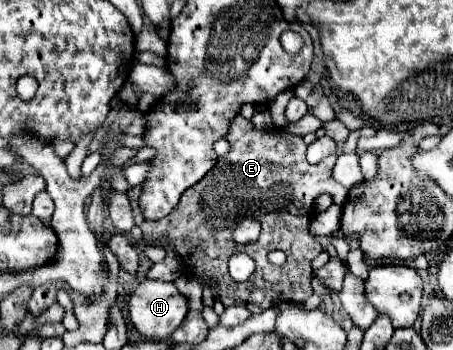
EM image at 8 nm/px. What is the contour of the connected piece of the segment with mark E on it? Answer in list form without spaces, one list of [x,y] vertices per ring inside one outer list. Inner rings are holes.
[[[241,115],[231,119],[225,139],[231,143],[231,151],[225,157],[219,157],[213,171],[181,195],[179,205],[165,219],[153,223],[153,231],[145,231],[143,227],[145,243],[155,245],[155,241],[165,235],[165,251],[171,251],[193,275],[201,277],[207,289],[211,289],[211,281],[215,281],[219,301],[225,307],[245,305],[249,311],[261,313],[269,307],[269,295],[289,295],[289,299],[305,303],[313,295],[311,263],[323,251],[317,237],[309,231],[315,199],[321,193],[331,193],[333,201],[341,203],[347,195],[347,191],[331,177],[337,157],[333,155],[311,165],[305,159],[307,145],[301,135],[277,127],[259,131]],[[245,217],[261,223],[261,235],[255,243],[239,245],[233,239],[233,231]],[[275,249],[287,255],[287,261],[281,267],[271,267],[273,263],[267,259]],[[237,251],[251,255],[257,265],[255,273],[245,283],[233,281],[227,271],[227,261]]]

